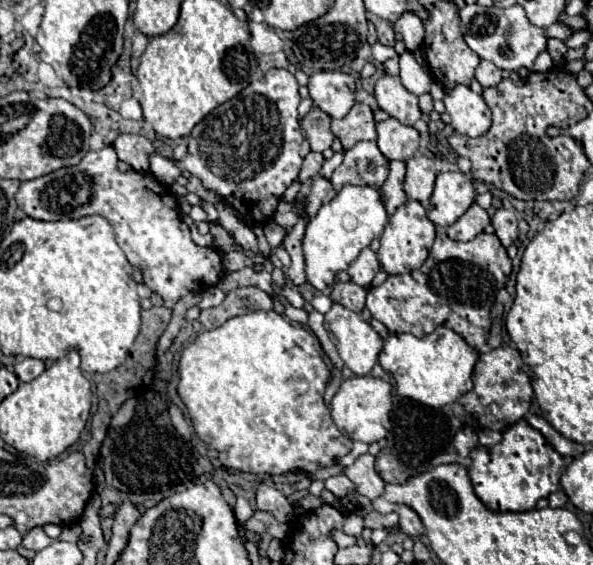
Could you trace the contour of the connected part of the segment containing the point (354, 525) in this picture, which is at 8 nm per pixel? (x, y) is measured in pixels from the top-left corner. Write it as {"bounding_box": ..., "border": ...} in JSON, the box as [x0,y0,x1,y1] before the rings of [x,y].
{"bounding_box":[343,514,365,538],"border":[[[349,514],[345,524],[343,524],[343,532],[349,534],[349,536],[355,536],[355,538],[361,538],[361,530],[365,528],[365,522],[361,516],[357,514]]]}

